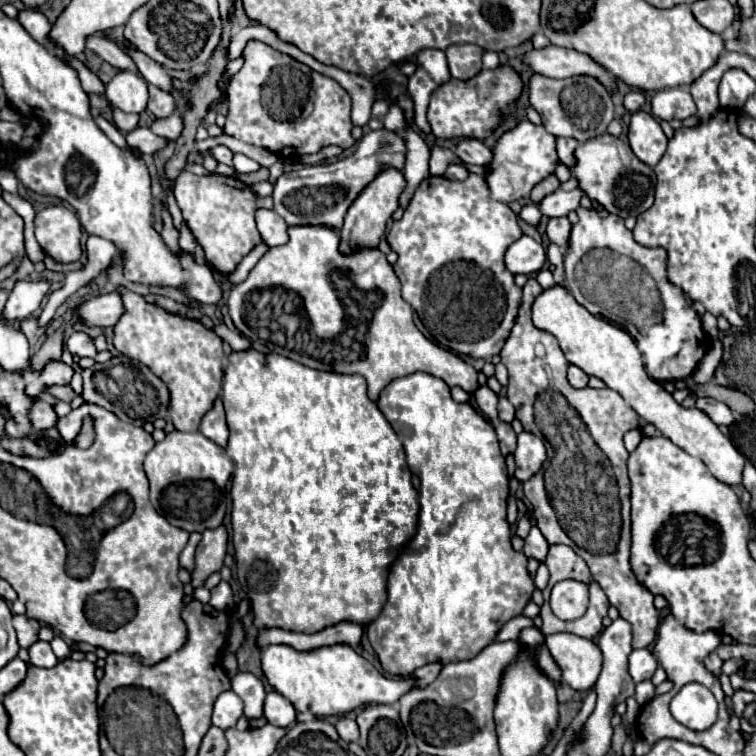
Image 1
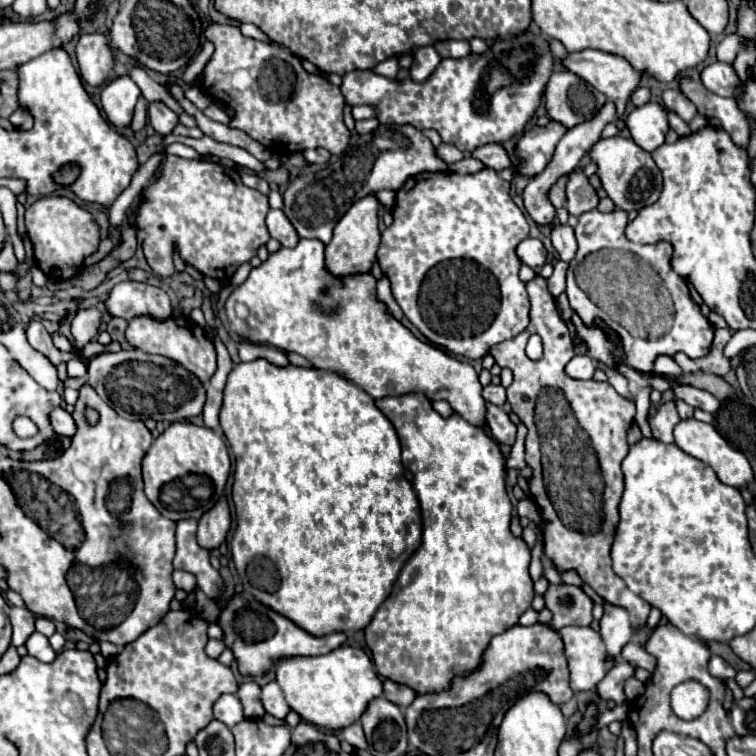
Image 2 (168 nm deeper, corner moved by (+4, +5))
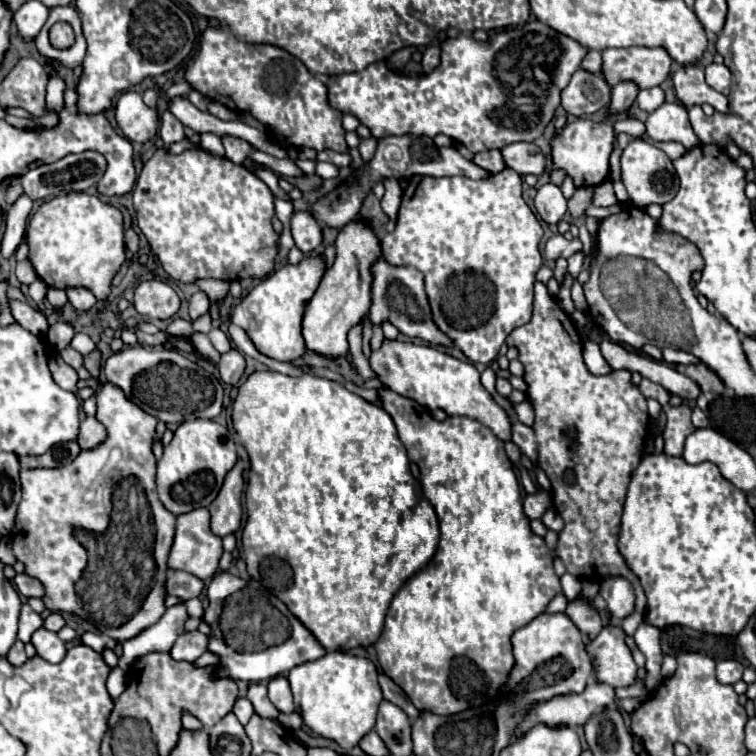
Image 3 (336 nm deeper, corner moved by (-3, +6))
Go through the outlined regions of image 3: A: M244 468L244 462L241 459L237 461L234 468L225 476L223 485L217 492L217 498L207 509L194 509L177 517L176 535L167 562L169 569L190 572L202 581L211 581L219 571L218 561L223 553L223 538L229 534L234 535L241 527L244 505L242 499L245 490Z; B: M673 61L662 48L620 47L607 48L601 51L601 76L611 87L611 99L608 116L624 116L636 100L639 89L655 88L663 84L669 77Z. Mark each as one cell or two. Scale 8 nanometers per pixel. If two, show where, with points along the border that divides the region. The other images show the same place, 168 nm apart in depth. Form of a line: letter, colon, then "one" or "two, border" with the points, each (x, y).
A: two, border (207, 508), (210, 516), (209, 529), (222, 539)
B: two, border (611, 87), (620, 81), (631, 81), (638, 89)

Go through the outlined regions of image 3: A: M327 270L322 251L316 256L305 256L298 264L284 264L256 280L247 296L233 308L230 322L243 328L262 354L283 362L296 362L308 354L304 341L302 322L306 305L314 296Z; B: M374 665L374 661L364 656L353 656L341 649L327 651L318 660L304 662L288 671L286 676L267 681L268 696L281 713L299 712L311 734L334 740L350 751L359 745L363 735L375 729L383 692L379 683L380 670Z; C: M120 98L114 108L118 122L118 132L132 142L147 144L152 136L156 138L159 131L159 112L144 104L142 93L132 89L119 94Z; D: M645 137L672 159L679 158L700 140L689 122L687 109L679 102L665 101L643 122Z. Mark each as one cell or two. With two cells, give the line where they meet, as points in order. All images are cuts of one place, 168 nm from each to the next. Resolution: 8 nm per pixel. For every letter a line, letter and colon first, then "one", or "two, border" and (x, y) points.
A: one
B: two, border (286, 676), (291, 693), (295, 710)
C: one
D: two, border (656, 144), (661, 141), (675, 140), (687, 148)

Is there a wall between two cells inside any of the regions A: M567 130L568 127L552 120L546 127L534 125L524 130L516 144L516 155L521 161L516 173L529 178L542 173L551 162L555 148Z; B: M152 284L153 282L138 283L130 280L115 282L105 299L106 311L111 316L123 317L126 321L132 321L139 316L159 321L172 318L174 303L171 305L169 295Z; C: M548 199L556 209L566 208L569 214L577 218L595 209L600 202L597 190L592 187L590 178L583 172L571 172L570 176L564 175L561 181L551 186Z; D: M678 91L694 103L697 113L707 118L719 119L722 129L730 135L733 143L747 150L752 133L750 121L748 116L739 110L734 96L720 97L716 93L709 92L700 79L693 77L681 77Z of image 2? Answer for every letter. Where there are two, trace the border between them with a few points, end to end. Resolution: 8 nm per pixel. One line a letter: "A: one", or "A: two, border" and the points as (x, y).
A: one
B: one
C: two, border (570, 176), (565, 185), (565, 207)
D: one

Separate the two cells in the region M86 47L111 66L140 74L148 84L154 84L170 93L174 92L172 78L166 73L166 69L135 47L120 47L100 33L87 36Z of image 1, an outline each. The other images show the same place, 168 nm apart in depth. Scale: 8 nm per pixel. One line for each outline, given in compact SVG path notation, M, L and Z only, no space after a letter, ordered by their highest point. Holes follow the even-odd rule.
M97 33L87 36L86 47L111 66L119 70L130 70L135 74L140 74L135 63L133 63L133 59L127 56L118 44L106 39L105 35Z
M130 45L121 47L121 50L133 59L135 67L148 84L154 84L154 86L158 86L161 90L166 90L170 93L174 92L171 82L172 78L166 73L166 69L161 67L158 62L155 62L155 60L149 58L149 55L145 55L144 52Z

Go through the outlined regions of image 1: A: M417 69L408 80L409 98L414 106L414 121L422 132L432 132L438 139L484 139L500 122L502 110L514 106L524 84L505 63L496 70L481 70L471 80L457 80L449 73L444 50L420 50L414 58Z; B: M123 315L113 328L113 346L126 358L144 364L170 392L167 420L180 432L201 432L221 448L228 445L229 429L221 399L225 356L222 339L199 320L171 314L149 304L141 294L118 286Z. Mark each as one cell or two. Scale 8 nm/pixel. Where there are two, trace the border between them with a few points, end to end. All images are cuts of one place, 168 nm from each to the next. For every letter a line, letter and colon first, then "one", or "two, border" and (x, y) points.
A: two, border (451, 76), (430, 94), (425, 112), (425, 119), (430, 131)
B: two, border (220, 397), (213, 402), (212, 406), (202, 416), (198, 430)

